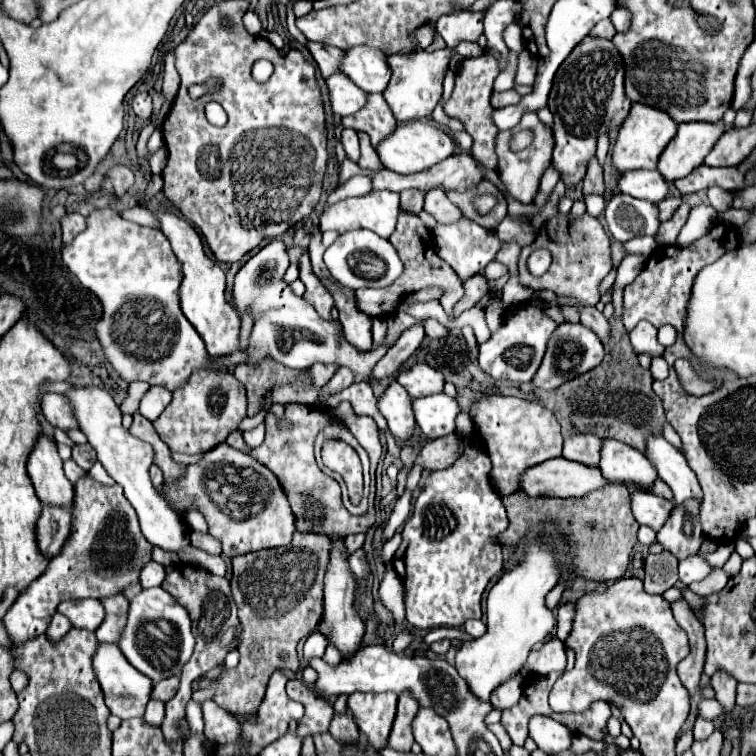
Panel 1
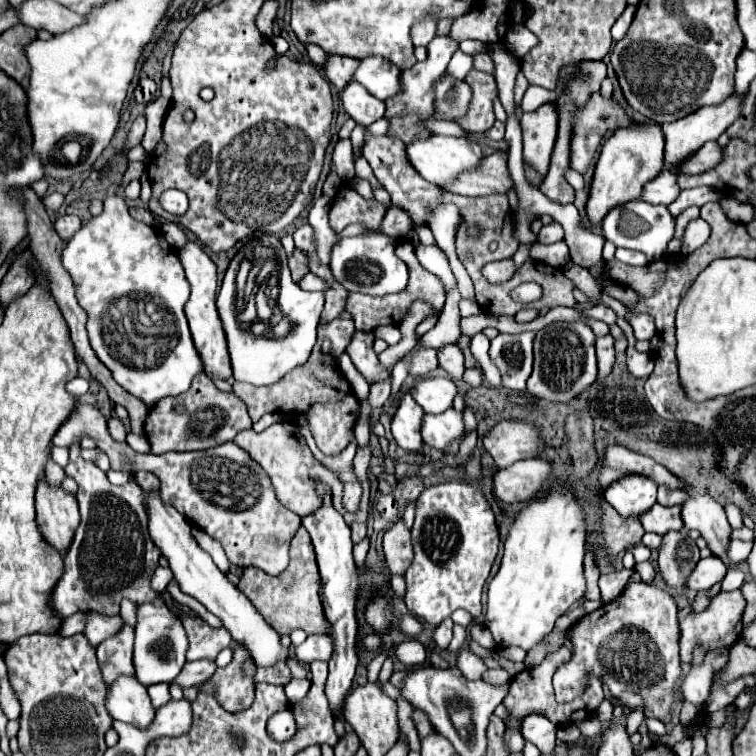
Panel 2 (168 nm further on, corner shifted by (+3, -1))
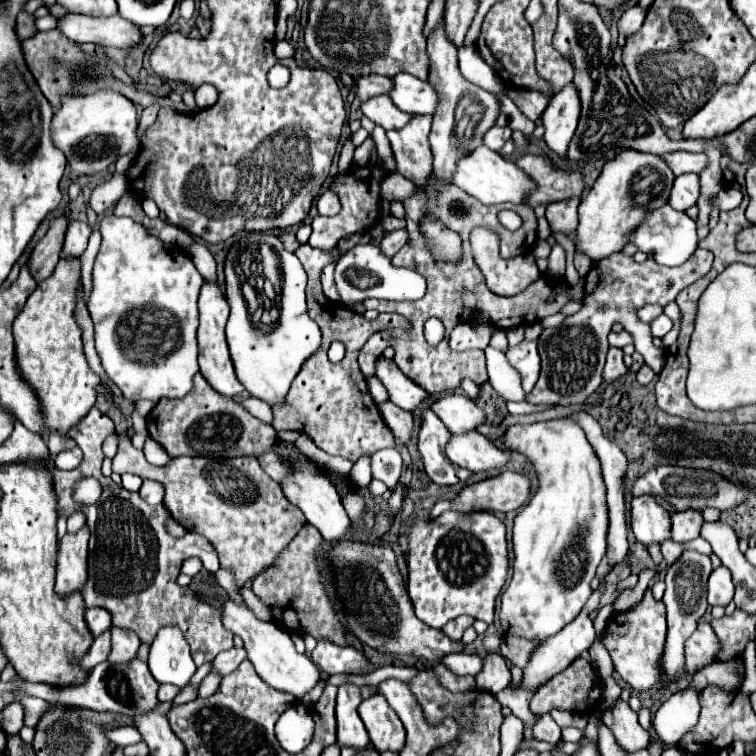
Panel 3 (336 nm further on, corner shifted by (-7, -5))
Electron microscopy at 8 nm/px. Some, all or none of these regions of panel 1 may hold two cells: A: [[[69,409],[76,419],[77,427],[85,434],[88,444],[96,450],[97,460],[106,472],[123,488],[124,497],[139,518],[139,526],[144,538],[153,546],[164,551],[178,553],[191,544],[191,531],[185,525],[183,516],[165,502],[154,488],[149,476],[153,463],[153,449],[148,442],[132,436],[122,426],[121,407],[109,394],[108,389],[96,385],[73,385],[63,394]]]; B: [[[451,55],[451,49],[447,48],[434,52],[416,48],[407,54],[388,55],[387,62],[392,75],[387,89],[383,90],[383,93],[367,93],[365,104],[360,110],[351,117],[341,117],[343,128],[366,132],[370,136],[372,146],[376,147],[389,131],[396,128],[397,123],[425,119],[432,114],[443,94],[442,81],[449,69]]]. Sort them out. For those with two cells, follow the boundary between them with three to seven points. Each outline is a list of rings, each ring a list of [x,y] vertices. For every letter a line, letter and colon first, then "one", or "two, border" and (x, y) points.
A: one
B: two, border (383, 93), (384, 100), (397, 122)

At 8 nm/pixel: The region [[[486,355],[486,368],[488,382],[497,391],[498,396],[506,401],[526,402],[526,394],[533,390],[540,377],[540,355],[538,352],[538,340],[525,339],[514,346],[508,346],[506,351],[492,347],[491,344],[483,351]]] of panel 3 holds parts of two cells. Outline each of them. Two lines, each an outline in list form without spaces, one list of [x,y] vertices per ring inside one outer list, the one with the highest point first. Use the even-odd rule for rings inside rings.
[[[525,339],[514,346],[508,346],[504,355],[509,364],[519,372],[521,385],[525,394],[533,390],[540,377],[540,355],[538,352],[538,340]]]
[[[490,344],[485,347],[483,352],[486,355],[488,382],[499,393],[498,396],[506,401],[526,402],[526,394],[521,385],[521,376],[509,364],[504,351],[499,351]]]

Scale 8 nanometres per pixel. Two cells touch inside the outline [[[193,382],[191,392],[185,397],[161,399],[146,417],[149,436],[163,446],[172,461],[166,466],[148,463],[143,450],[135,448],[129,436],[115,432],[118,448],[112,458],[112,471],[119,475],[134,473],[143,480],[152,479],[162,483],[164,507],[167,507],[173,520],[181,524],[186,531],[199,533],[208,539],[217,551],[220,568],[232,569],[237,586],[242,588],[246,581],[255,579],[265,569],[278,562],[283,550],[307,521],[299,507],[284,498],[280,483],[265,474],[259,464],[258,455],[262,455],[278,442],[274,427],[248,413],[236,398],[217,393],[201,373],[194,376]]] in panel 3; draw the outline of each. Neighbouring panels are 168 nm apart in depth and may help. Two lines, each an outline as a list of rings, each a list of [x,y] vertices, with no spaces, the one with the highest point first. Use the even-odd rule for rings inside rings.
[[[201,373],[194,376],[193,382],[191,392],[185,397],[161,399],[146,417],[149,436],[160,443],[171,458],[201,456],[224,460],[258,457],[278,442],[277,432],[271,424],[263,423],[248,413],[236,398],[217,393]]]
[[[119,432],[114,435],[118,439],[116,455],[112,458],[112,471],[123,475],[138,475],[143,480],[152,479],[162,483],[164,487],[164,507],[167,507],[173,520],[181,524],[186,531],[203,535],[218,554],[220,568],[234,571],[237,586],[242,588],[248,580],[253,580],[265,569],[278,562],[283,550],[307,524],[305,515],[299,507],[288,502],[280,488],[280,483],[271,479],[259,464],[258,457],[241,456],[230,459],[210,459],[208,457],[179,456],[172,458],[166,466],[155,466],[147,462],[142,449],[137,449],[129,436]]]

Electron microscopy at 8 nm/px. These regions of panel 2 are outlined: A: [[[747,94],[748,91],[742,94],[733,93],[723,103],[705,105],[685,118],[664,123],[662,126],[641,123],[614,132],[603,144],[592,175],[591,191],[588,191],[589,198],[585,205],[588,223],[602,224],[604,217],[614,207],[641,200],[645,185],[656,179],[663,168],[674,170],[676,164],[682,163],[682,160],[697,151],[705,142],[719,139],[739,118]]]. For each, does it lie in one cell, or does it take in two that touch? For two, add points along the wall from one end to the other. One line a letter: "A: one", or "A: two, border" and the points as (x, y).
A: two, border (660, 126), (659, 128), (664, 137), (664, 167)

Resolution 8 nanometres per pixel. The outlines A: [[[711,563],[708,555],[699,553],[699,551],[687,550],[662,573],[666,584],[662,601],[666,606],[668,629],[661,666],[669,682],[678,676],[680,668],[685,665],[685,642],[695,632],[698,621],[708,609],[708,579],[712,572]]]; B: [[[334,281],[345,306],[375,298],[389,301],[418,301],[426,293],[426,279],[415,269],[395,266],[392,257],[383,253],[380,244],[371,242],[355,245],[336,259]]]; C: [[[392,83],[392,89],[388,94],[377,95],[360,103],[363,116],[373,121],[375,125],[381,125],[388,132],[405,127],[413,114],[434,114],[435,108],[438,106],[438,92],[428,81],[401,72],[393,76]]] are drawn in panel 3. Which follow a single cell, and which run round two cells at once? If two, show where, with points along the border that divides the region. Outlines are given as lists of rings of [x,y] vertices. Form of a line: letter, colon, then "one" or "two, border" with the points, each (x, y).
A: one
B: one
C: two, border (388, 93), (388, 96), (398, 108), (411, 115)

